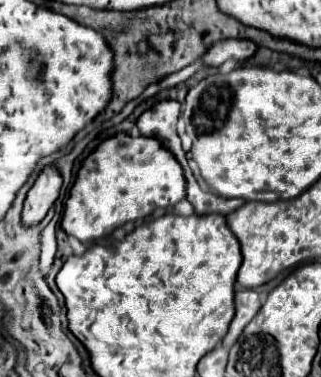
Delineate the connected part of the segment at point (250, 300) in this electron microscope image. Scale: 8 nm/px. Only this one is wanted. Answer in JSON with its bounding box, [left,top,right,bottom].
[222,290,262,348]

